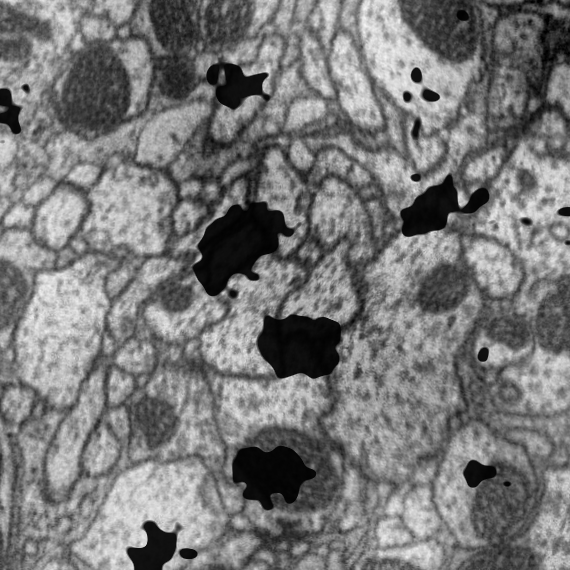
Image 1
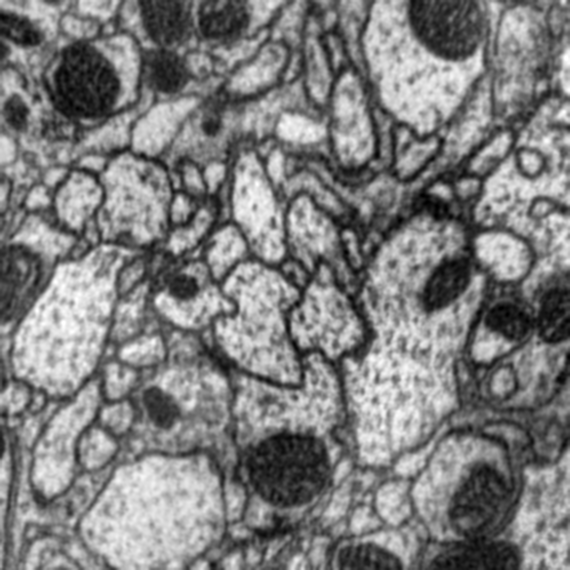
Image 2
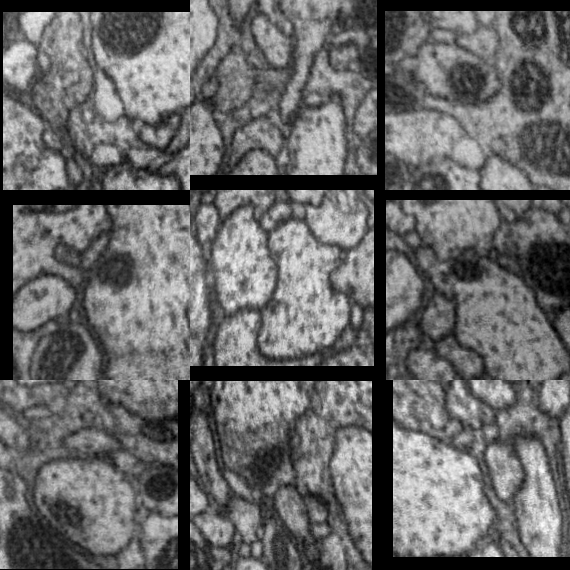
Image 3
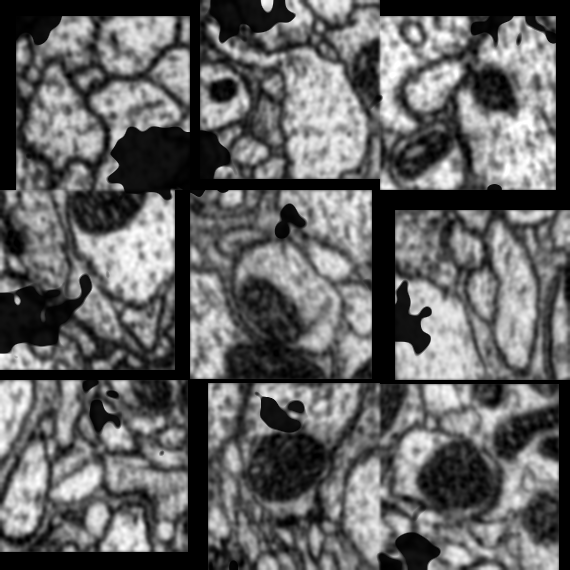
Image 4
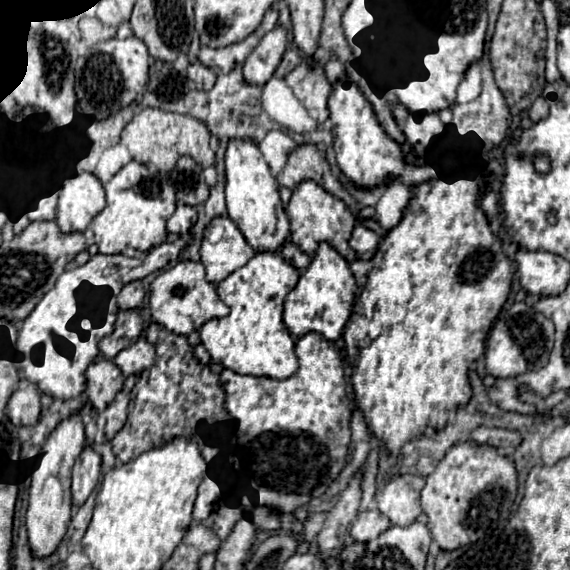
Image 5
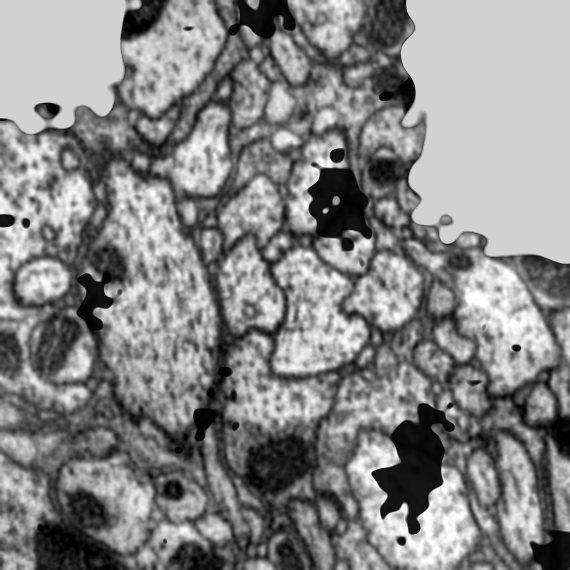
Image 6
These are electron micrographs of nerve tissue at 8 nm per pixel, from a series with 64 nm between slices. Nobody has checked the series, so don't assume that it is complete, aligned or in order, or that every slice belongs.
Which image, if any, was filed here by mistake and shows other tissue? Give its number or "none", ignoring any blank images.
none

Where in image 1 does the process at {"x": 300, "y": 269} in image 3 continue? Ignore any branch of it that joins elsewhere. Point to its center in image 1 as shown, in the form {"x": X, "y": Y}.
{"x": 241, "y": 340}

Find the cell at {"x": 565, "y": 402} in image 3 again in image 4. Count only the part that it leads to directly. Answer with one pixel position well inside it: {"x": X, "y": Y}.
{"x": 566, "y": 228}

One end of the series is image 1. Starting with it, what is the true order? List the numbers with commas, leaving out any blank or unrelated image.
1, 2, 4, 5, 6, 3

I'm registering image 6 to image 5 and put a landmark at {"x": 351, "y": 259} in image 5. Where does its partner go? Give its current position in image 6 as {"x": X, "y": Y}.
{"x": 220, "y": 256}

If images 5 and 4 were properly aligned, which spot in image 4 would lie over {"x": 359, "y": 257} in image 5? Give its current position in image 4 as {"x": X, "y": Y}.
{"x": 26, "y": 75}

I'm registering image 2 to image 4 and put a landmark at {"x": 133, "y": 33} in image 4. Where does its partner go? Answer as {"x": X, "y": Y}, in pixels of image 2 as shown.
{"x": 257, "y": 213}

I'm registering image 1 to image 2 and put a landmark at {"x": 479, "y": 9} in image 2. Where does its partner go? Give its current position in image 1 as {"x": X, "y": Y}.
{"x": 473, "y": 8}

